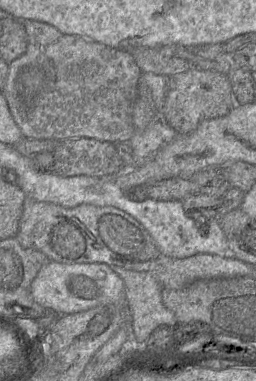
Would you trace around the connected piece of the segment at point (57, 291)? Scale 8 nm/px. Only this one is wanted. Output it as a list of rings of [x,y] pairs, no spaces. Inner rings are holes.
[[[49,261],[31,283],[35,301],[59,315],[73,314],[97,306],[126,307],[126,289],[123,280],[104,263],[63,264]]]

